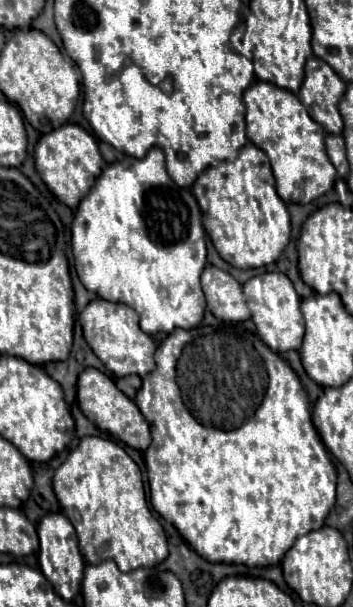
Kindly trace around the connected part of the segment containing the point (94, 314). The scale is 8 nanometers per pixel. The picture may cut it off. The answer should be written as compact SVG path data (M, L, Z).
M97 297L79 313L79 323L83 327L83 337L91 345L93 353L117 377L125 377L125 375L145 377L149 371L155 369L153 353L157 345L151 339L151 335L141 331L139 315L129 305L113 303L113 301Z

